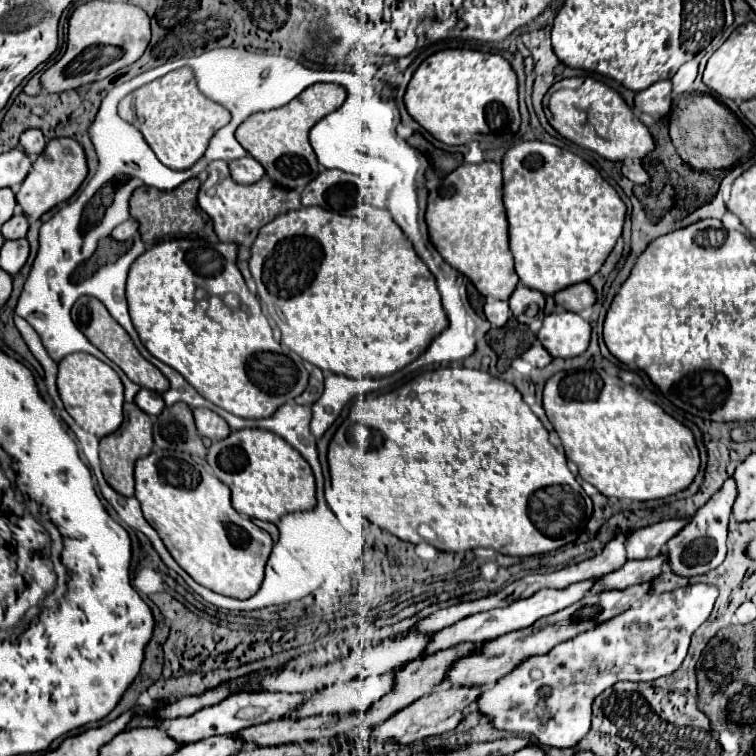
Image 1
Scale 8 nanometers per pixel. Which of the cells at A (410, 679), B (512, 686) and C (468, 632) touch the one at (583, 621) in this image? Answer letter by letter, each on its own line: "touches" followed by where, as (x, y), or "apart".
A: touches (461, 659)
B: touches (536, 655)
C: touches (541, 618)

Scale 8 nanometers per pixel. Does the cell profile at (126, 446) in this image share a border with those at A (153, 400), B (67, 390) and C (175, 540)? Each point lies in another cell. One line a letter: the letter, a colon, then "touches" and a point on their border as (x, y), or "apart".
A: touches (141, 409)
B: touches (118, 426)
C: touches (133, 469)

